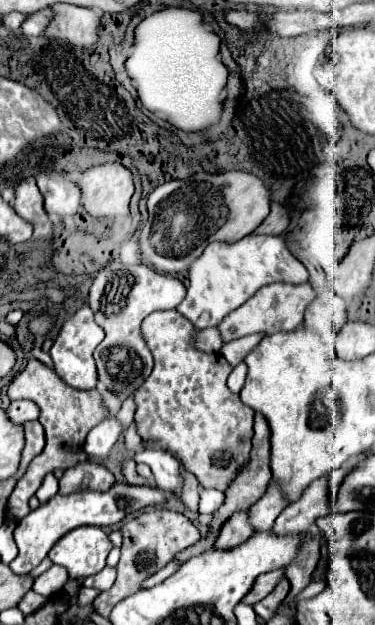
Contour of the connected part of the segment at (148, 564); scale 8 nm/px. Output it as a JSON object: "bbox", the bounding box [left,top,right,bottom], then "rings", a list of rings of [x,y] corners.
{"bbox":[104,510,200,606],"rings":[[[172,510],[142,512],[134,520],[122,524],[120,532],[122,532],[122,554],[120,554],[120,562],[116,566],[118,580],[110,588],[110,592],[104,594],[104,596],[110,596],[110,598],[106,598],[110,606],[114,606],[118,600],[138,592],[140,582],[144,578],[152,576],[160,568],[164,568],[174,558],[174,554],[192,546],[196,542],[196,538],[200,538],[200,530],[184,514],[172,512]]]}

